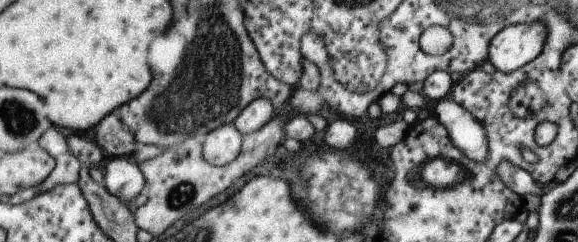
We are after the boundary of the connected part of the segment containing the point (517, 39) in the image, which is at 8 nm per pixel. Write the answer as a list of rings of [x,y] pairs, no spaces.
[[[546,23],[509,24],[488,43],[488,59],[495,70],[509,73],[539,55],[546,38]]]

